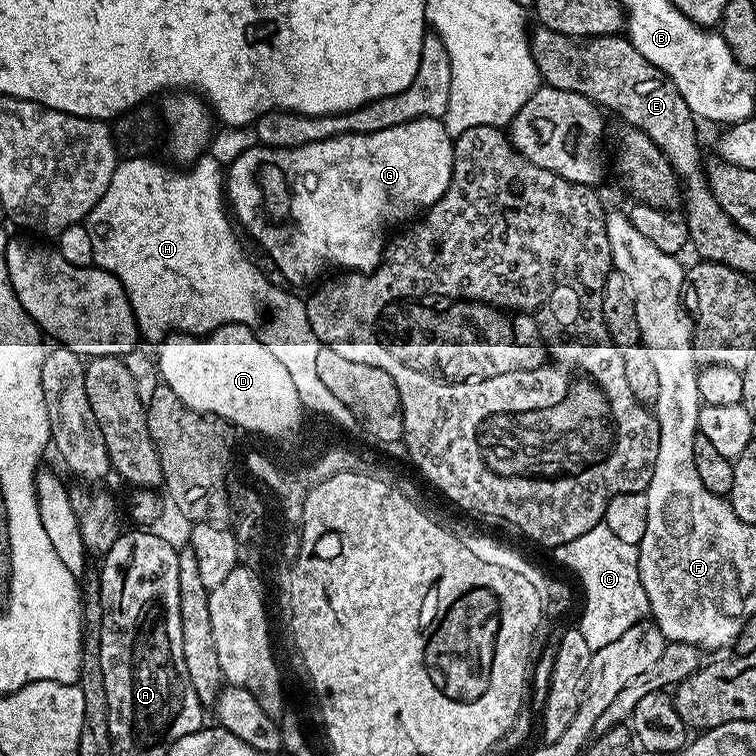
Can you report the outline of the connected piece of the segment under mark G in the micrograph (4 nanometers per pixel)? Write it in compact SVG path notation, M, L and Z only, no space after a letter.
M422 117L418 120L408 121L402 125L390 126L389 129L375 130L373 133L342 133L339 136L328 137L322 141L310 142L297 148L270 148L254 146L242 154L226 168L226 204L234 217L235 223L241 229L252 235L252 240L272 259L272 264L292 284L308 284L311 280L319 281L325 274L333 270L351 270L354 272L375 272L384 258L386 236L384 228L392 228L395 224L403 225L440 201L442 194L450 186L452 167L454 166L454 150L452 145L454 137L446 130L443 119Z

